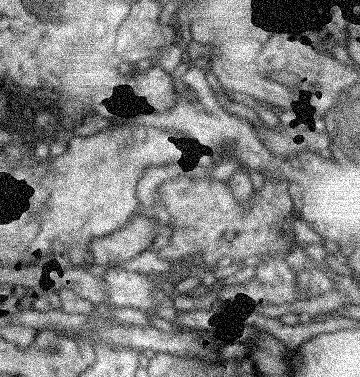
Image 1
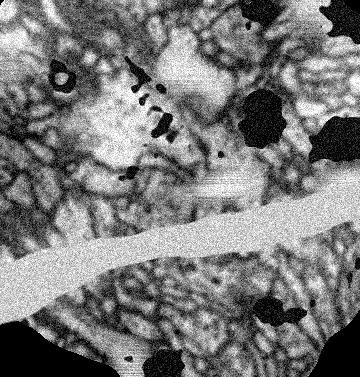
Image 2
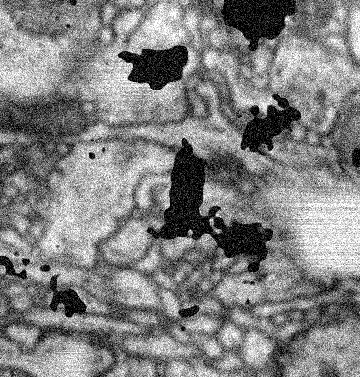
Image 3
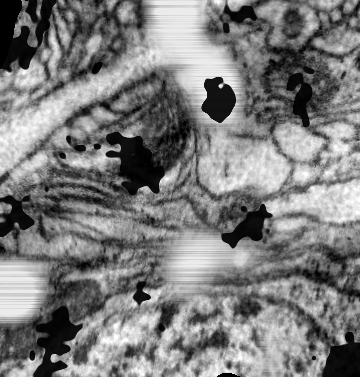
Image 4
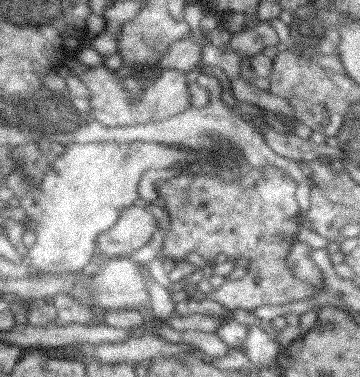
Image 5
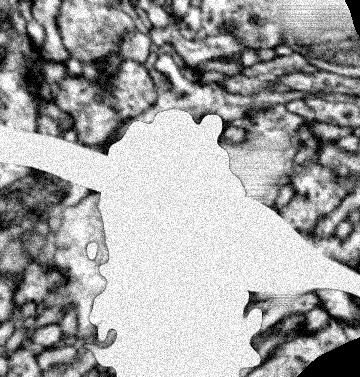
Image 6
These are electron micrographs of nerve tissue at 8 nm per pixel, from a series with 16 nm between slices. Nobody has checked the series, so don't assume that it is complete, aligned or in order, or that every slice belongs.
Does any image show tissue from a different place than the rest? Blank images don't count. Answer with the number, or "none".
4

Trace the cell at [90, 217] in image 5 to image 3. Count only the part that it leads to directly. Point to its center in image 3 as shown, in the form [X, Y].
[88, 195]

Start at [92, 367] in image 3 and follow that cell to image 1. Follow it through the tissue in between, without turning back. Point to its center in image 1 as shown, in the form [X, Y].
[53, 357]

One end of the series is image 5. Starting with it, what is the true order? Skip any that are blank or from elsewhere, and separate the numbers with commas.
5, 3, 6, 1, 2

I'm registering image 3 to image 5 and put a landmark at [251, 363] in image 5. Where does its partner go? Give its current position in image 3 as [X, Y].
[245, 365]

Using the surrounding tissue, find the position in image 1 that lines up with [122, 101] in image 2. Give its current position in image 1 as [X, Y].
[86, 163]

